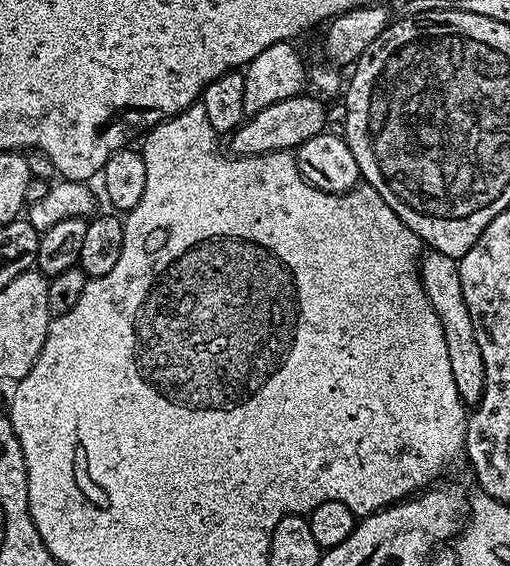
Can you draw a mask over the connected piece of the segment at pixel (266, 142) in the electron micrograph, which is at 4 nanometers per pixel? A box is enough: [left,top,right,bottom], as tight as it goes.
[230,96,328,157]

